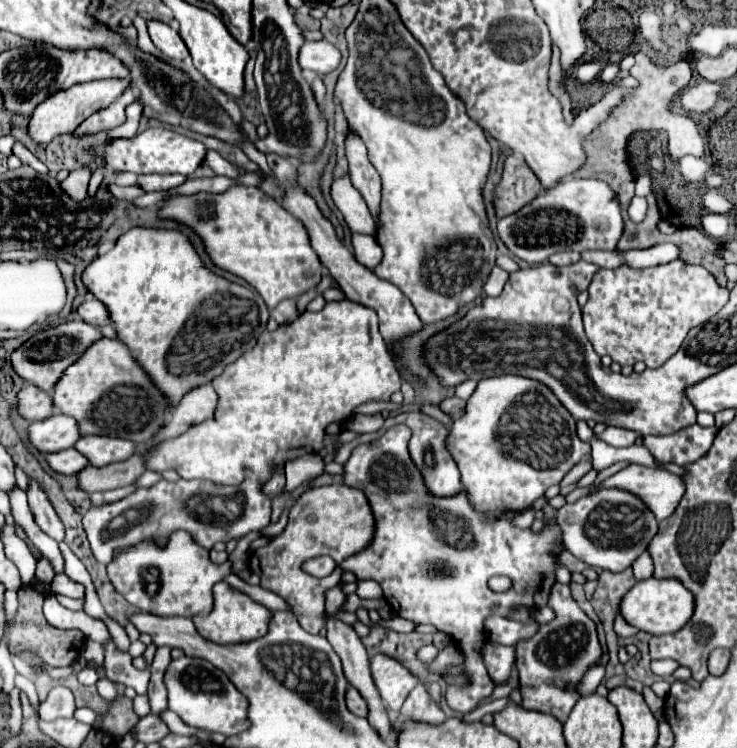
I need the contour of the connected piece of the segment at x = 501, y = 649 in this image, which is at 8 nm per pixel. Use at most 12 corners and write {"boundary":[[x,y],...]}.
{"boundary":[[488,640],[484,666],[494,682],[506,682],[514,648]]}

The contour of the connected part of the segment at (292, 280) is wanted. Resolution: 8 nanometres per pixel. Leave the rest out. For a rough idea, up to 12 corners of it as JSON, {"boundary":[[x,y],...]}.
{"boundary":[[260,188],[172,194],[212,264],[270,310],[320,282],[306,230]]}

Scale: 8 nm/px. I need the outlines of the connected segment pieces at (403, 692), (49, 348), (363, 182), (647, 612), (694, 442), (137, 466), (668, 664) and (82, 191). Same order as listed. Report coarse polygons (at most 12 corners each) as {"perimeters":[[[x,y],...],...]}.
{"perimeters":[[[394,658],[370,660],[372,680],[386,708],[400,712],[418,680]],[[84,320],[46,328],[12,354],[14,372],[52,392],[98,338]],[[350,128],[346,158],[352,186],[378,218],[380,176]],[[640,580],[624,620],[652,636],[682,630],[694,594],[680,580]],[[716,426],[644,436],[656,460],[686,466],[710,450]],[[140,456],[110,466],[84,466],[78,490],[92,494],[132,484],[144,472]],[[652,660],[652,672],[670,678],[676,660]],[[88,168],[70,172],[62,190],[72,200],[84,200],[90,172]]]}

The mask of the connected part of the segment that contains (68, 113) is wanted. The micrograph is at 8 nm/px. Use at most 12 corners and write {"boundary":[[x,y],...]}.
{"boundary":[[106,78],[52,92],[28,124],[36,142],[74,132],[130,86]]}

